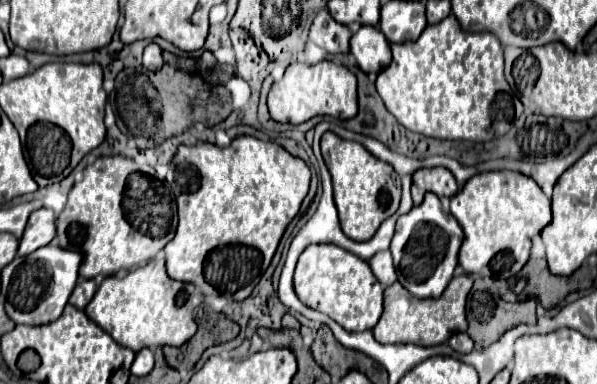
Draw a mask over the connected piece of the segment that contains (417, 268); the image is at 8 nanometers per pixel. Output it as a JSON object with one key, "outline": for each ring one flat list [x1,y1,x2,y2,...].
{"outline":[[427,192,419,206,399,216,395,236,391,240,391,254,395,260,397,280,417,298,439,298,447,288,457,268,457,256,463,242,463,228,451,212,445,212,439,196]]}

